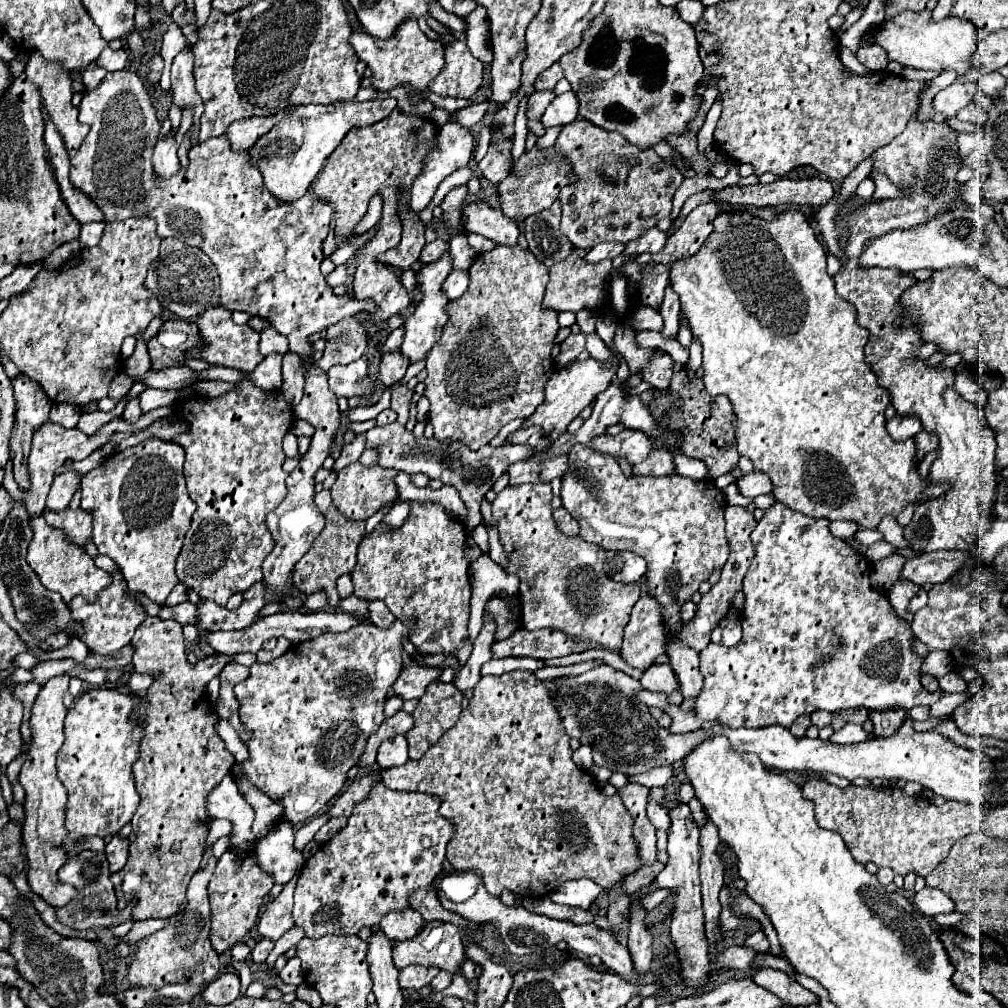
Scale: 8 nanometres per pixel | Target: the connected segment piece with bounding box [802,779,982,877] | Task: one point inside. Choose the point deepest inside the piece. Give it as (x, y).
(886, 826)

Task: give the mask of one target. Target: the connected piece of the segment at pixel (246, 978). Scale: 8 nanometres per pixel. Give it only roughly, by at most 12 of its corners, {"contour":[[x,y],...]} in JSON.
{"contour":[[230,961],[242,979],[242,995],[252,981],[252,971],[246,963]]}

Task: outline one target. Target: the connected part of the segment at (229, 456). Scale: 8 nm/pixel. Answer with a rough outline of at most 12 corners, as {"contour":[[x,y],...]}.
{"contour":[[282,393],[182,403],[198,505],[176,575],[226,605],[262,581],[286,495]]}

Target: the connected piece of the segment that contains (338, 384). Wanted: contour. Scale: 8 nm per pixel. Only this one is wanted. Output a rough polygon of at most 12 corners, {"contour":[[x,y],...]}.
{"contour":[[368,361],[334,365],[328,385],[338,397],[364,397],[376,387]]}

